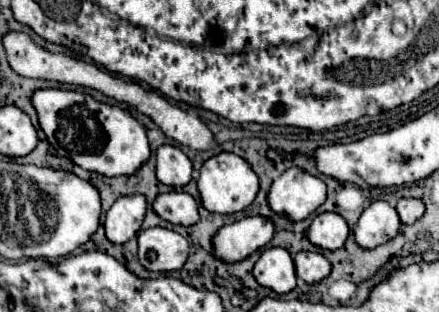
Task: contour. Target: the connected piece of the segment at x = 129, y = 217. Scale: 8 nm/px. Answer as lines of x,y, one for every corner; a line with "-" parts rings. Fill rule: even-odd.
123,196
119,198
105,216
105,236
109,242
121,246
131,240
143,222
145,216
145,196

